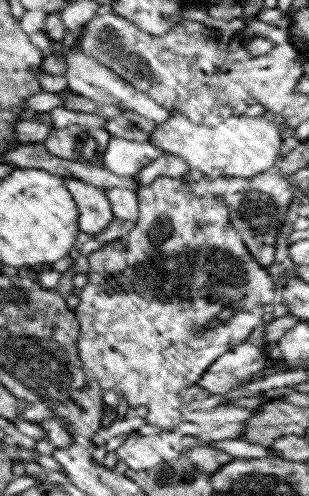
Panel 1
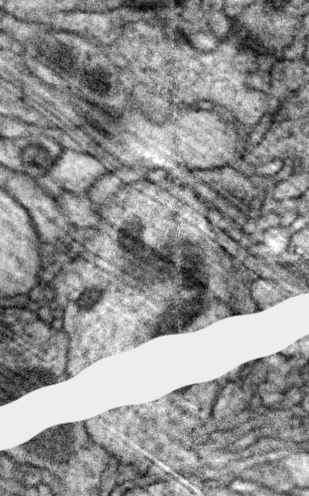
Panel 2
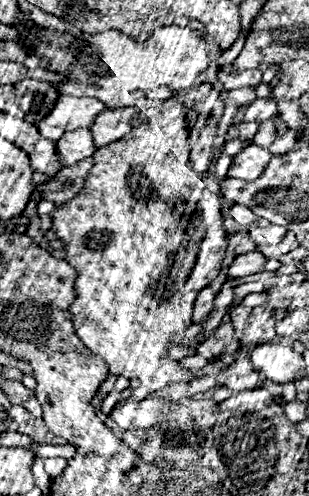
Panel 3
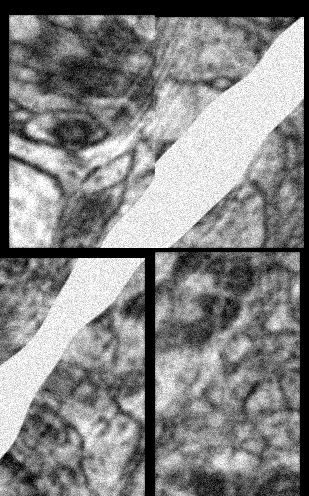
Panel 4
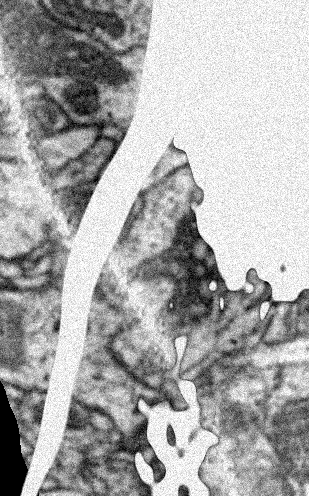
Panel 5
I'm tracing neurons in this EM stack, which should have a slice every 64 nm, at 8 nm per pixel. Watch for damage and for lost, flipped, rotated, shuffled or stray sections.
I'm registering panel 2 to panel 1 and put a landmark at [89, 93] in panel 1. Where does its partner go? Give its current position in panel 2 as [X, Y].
[44, 109]

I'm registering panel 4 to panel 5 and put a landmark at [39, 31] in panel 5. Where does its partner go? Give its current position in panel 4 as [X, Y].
[86, 57]

